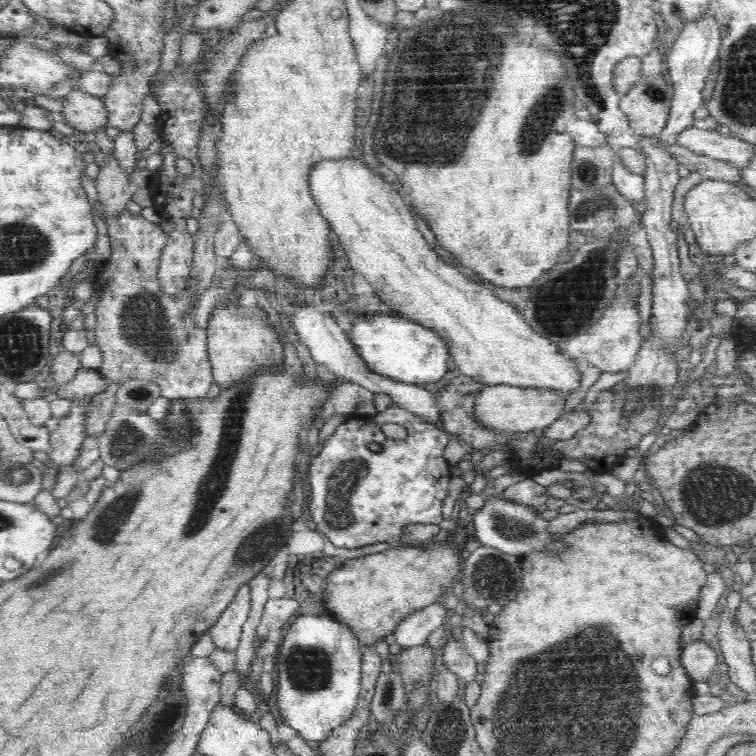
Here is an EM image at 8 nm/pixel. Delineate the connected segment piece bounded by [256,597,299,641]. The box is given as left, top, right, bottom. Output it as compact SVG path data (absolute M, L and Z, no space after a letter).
M292 598L268 599L264 606L260 625L256 630L256 641L267 640L270 632L282 630L296 615L299 604Z

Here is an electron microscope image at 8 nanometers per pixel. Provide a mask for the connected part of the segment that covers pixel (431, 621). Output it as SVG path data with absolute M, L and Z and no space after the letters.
M446 590L446 593L439 599L438 603L408 616L401 622L399 628L393 633L395 653L424 645L430 634L440 626L443 626L447 613L443 603L449 594L451 594L450 590Z

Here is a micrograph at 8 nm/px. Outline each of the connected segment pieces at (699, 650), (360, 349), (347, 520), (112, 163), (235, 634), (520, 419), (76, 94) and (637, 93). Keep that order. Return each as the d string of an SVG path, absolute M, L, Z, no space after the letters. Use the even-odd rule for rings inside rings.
M702 638L688 644L681 652L681 659L691 680L697 684L709 682L709 677L718 670L718 654Z
M378 312L378 316L356 320L350 336L349 342L356 348L357 356L364 361L365 368L382 377L422 386L423 383L438 382L453 367L444 341L430 329L412 320Z
M390 404L388 410L380 411L376 416L357 416L351 417L344 423L339 425L335 432L328 437L328 439L322 443L322 450L318 452L317 456L310 461L310 474L307 479L310 482L311 488L311 500L309 504L309 512L312 520L317 524L317 530L324 533L329 540L329 544L334 544L338 548L360 548L360 546L368 546L368 544L376 544L377 542L387 542L392 548L403 546L402 531L406 525L409 524L439 524L442 518L442 502L448 494L448 482L452 477L452 473L448 470L449 463L444 459L444 448L448 446L448 435L442 427L435 426L435 423L424 419L422 415L418 413L410 412L407 408L399 406L399 404ZM393 422L394 424L400 424L407 430L407 437L404 440L390 439L382 433L382 424L388 424ZM377 442L382 446L380 451L372 451L368 449L368 443Z
M105 156L104 166L100 168L96 185L98 201L104 208L104 219L114 217L126 209L126 204L132 201L136 188L131 182L131 177L117 162L116 156Z
M247 583L238 588L236 597L231 600L231 606L221 615L216 625L209 629L216 648L236 652L250 611L251 592Z
M500 384L487 385L477 394L471 394L471 404L476 407L476 419L496 431L533 431L546 429L558 417L566 403L567 395L554 387L522 387Z
M74 87L62 101L66 124L73 127L77 134L96 133L109 126L110 115L102 97Z
M641 75L632 90L620 96L619 107L635 134L654 138L668 122L672 97L668 77L645 79Z

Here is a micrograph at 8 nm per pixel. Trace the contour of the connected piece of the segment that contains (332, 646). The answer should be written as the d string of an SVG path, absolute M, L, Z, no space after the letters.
M300 616L294 626L284 636L280 656L278 656L278 706L284 716L284 722L292 726L298 737L306 742L317 743L327 741L343 722L354 713L359 704L361 693L362 653L357 638L350 629L339 624L331 616Z

